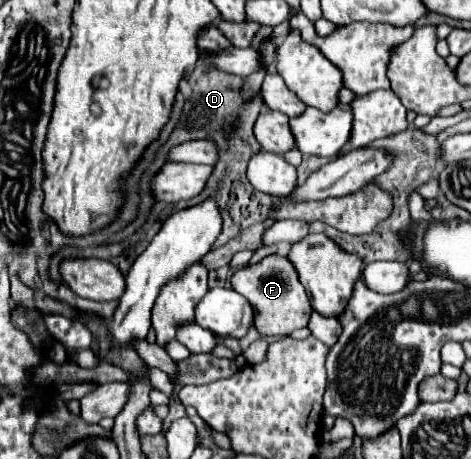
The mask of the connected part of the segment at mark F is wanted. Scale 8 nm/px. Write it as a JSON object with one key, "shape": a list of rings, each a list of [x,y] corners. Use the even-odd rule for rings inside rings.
{"shape":[[[272,254],[266,256],[258,264],[250,264],[246,268],[240,268],[232,276],[232,288],[242,294],[252,306],[254,306],[254,326],[264,336],[288,336],[298,328],[304,328],[310,320],[312,306],[306,296],[304,286],[298,280],[298,274],[290,260],[284,256]]]}

